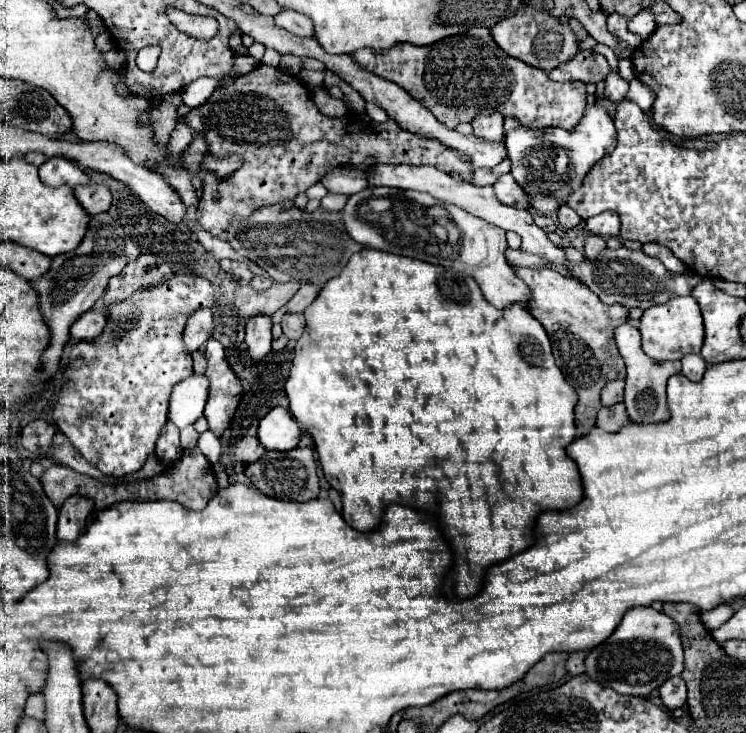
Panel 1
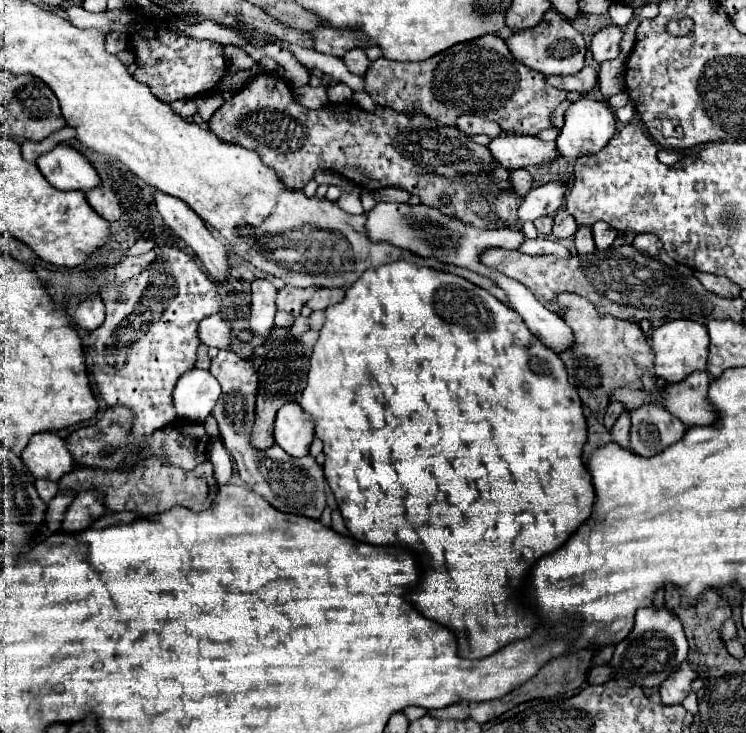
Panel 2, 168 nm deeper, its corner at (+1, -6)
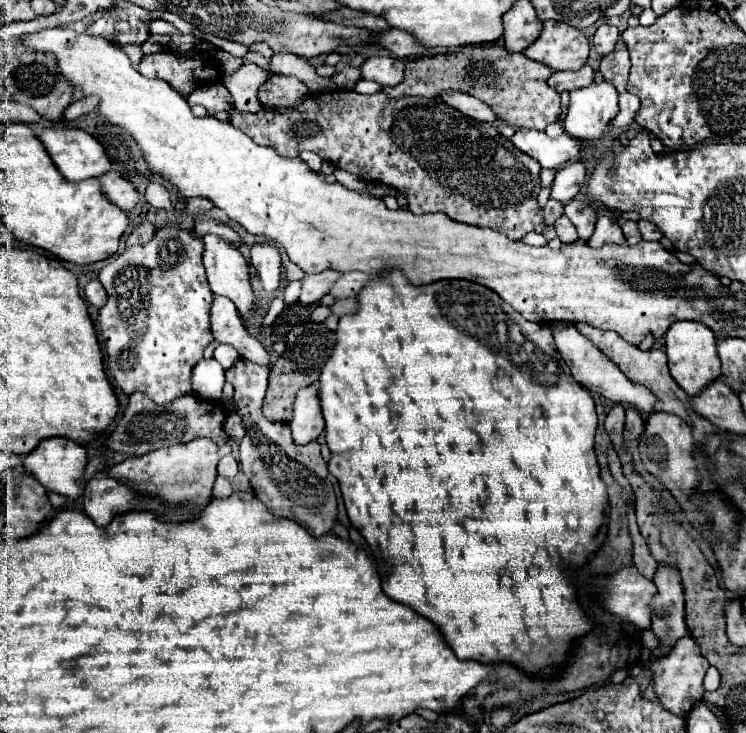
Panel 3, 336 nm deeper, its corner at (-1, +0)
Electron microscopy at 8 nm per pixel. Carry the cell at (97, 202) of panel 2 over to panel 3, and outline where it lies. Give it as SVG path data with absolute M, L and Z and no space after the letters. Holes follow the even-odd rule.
M116 171L104 173L104 175L100 177L100 181L102 181L104 195L106 195L114 205L118 205L118 207L124 209L124 211L134 209L134 205L138 203L138 191L136 191L136 187L134 187L130 181L126 181L126 179L124 179L120 173L116 173Z

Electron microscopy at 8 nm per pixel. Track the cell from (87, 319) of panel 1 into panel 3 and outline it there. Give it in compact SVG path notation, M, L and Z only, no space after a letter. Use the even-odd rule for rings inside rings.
M98 279L90 281L84 287L84 295L86 295L86 301L92 303L92 305L96 305L96 307L102 307L106 303L106 299L108 299L106 297L106 291L104 291L104 287L102 287L102 283Z

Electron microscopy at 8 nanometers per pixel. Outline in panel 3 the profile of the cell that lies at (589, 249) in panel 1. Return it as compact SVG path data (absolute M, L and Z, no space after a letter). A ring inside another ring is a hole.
M572 199L572 201L566 203L564 213L566 213L566 217L574 223L574 227L576 227L576 231L578 231L580 239L588 241L590 235L592 235L592 231L594 231L596 219L598 219L594 207L592 207L588 201L584 201L584 199L580 199L580 201Z

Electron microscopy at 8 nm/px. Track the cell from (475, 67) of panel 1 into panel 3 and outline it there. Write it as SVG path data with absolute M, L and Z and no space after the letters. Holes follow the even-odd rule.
M490 43L462 47L458 53L450 55L408 61L404 81L396 87L384 87L382 91L388 97L422 95L432 99L444 89L458 89L490 105L496 111L496 115L502 117L512 127L544 131L548 123L554 123L560 117L560 93L548 85L550 75L552 75L550 67L536 63L522 53L508 53L504 47Z

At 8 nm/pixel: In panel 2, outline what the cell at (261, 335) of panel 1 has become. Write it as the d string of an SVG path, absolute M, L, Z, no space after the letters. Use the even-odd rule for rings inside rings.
M264 279L252 283L252 307L250 307L250 331L256 337L268 337L274 326L276 287Z

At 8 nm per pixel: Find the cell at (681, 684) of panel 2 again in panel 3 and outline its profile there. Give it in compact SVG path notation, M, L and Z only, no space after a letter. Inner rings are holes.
M690 635L682 637L682 641L678 641L678 645L674 645L674 649L668 655L658 657L656 661L654 661L654 655L652 655L648 659L648 663L644 663L644 667L654 677L656 697L660 699L662 707L668 709L670 713L674 713L678 717L686 717L690 713L690 709L702 699L702 695L704 695L702 681L704 681L704 675L706 675L706 671L708 671L710 665L702 657L698 643Z

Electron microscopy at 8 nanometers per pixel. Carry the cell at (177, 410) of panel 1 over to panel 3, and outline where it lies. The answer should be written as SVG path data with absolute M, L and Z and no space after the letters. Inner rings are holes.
M200 359L192 371L192 393L200 399L220 399L224 387L224 369L216 359Z

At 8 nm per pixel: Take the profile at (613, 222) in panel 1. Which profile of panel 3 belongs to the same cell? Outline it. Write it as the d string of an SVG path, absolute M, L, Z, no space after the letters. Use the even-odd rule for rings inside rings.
M600 217L596 221L596 229L592 233L592 237L586 241L590 247L602 247L606 243L616 243L616 245L626 245L626 239L622 235L620 225L616 223L616 219L610 217Z

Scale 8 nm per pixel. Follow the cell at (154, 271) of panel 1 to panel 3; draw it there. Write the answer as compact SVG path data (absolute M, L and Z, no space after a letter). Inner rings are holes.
M144 221L142 225L138 225L126 239L126 245L144 245L154 237L154 225L150 221Z

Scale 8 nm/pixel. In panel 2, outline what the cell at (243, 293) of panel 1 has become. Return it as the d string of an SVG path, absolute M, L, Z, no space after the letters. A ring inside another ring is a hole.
M282 287L278 289L278 295L276 295L276 309L282 309L282 311L288 311L292 313L294 317L300 313L300 309L304 307L304 303L314 295L316 287L306 287L306 289L300 289L300 287Z

